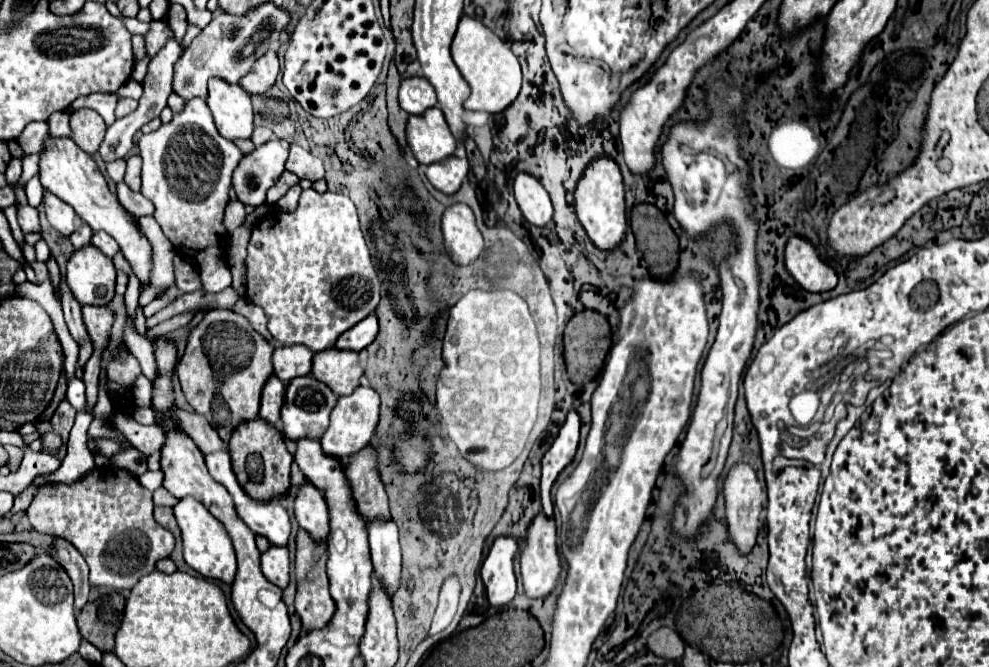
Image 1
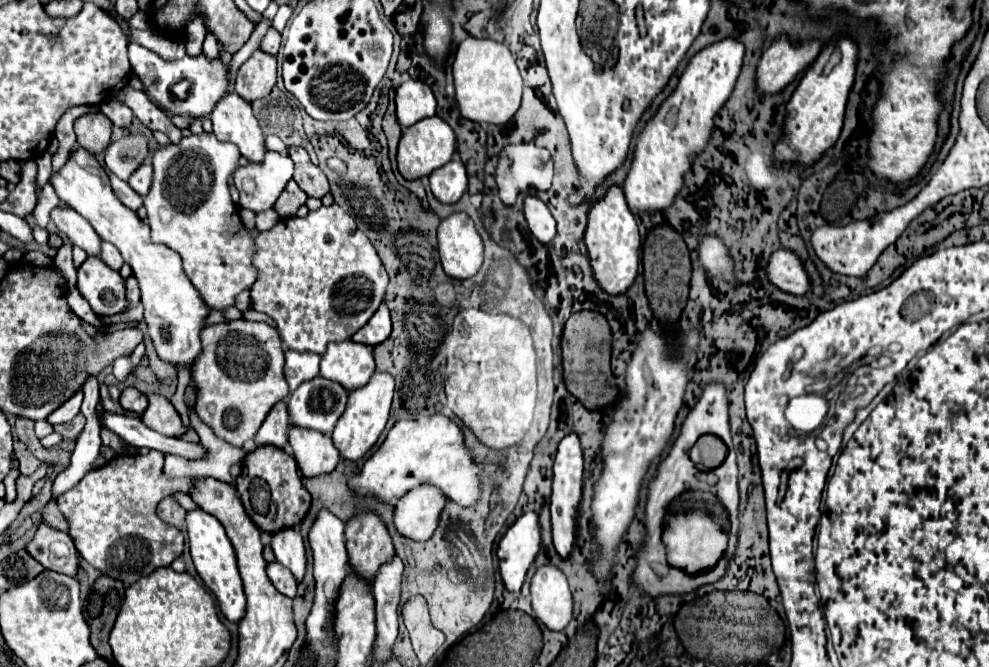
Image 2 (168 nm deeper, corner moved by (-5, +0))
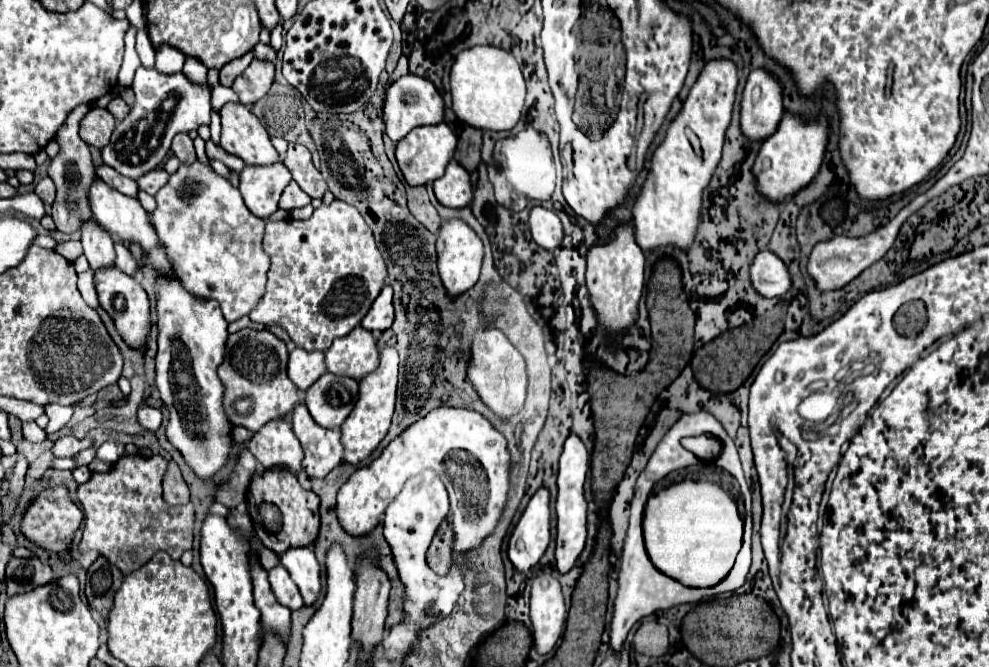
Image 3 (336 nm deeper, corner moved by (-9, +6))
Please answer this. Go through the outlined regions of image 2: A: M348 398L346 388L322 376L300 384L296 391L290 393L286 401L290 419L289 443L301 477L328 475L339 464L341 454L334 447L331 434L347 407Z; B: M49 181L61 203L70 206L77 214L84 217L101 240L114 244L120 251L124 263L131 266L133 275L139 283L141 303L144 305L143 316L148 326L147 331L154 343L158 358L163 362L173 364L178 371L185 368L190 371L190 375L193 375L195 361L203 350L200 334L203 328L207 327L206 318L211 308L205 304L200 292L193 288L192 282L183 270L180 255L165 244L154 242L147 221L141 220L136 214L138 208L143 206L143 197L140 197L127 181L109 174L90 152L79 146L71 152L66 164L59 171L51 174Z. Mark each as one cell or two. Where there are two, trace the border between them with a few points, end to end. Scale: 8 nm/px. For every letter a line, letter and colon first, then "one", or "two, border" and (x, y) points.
A: two, border (290, 424), (310, 430), (330, 435)
B: two, border (110, 174), (108, 176), (109, 185), (117, 199), (135, 211)

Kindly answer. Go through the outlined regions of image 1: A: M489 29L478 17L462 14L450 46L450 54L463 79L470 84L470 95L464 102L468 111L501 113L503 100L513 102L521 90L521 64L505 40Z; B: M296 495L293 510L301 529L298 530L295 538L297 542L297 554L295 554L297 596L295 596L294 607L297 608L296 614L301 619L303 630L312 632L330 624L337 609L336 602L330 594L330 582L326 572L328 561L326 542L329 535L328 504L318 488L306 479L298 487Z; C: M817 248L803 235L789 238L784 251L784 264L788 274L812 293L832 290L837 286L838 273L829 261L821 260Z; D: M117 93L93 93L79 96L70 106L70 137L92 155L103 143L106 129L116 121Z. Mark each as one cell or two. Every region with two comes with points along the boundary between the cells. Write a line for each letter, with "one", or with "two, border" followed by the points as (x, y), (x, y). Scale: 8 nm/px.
A: one
B: two, border (301, 528), (315, 539), (325, 543)
C: one
D: two, border (71, 112), (83, 106), (92, 108), (101, 116), (107, 126)

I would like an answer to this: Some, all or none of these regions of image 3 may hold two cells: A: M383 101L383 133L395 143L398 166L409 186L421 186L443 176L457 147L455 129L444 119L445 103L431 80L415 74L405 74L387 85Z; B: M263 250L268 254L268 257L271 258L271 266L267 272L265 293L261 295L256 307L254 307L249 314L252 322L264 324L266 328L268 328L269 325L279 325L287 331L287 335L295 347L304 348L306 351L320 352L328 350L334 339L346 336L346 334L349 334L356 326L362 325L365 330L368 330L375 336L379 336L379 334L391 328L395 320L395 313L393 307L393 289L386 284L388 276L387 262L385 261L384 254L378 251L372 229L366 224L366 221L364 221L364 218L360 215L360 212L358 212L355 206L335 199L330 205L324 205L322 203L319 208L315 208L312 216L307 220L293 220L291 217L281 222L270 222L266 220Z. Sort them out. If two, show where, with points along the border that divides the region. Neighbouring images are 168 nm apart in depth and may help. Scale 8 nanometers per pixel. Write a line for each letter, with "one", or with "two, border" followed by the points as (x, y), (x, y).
A: two, border (442, 121), (416, 125), (395, 143)
B: two, border (385, 283), (363, 316), (361, 324)

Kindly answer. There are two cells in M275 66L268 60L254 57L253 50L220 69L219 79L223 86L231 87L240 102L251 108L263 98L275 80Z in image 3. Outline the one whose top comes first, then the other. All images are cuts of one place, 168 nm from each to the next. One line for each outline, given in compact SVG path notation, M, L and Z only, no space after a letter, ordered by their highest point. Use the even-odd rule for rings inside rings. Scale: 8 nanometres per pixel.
M249 50L247 54L243 54L240 58L227 62L226 65L220 69L219 79L223 86L231 87L233 80L242 74L243 70L246 70L246 67L251 64L254 58L253 50Z
M254 58L246 70L233 80L231 88L239 101L251 108L269 92L275 80L275 70L273 62Z

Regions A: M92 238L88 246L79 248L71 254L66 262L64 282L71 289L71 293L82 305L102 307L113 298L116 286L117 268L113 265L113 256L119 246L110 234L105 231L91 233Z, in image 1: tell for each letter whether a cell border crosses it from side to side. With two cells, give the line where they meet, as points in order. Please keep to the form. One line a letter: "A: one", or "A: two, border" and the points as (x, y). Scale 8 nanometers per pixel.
A: two, border (90, 244), (92, 243), (111, 259)

